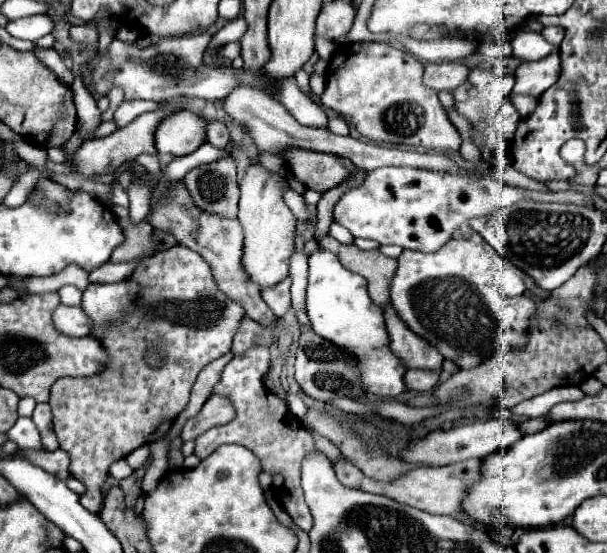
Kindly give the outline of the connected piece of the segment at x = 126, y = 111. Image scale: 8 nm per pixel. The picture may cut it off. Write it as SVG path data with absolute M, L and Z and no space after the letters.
M134 100L134 102L122 102L118 106L118 110L114 112L114 118L116 118L116 124L118 128L120 126L126 126L128 122L132 122L136 116L144 114L144 112L152 112L152 110L162 110L164 104L158 104L158 102L148 102L148 100Z

